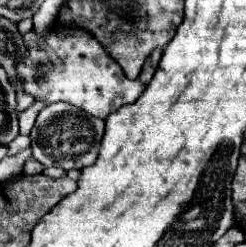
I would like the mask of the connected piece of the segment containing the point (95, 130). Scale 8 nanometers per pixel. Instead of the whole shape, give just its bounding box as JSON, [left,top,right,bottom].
[31,103,105,171]

